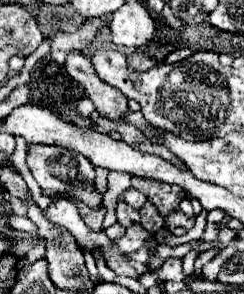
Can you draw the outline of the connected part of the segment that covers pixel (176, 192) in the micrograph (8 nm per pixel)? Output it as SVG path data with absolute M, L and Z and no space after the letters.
M134 178L132 186L140 190L160 212L160 216L166 216L174 210L178 210L180 202L186 198L184 190L180 186L170 186L166 182L154 182L152 178Z

